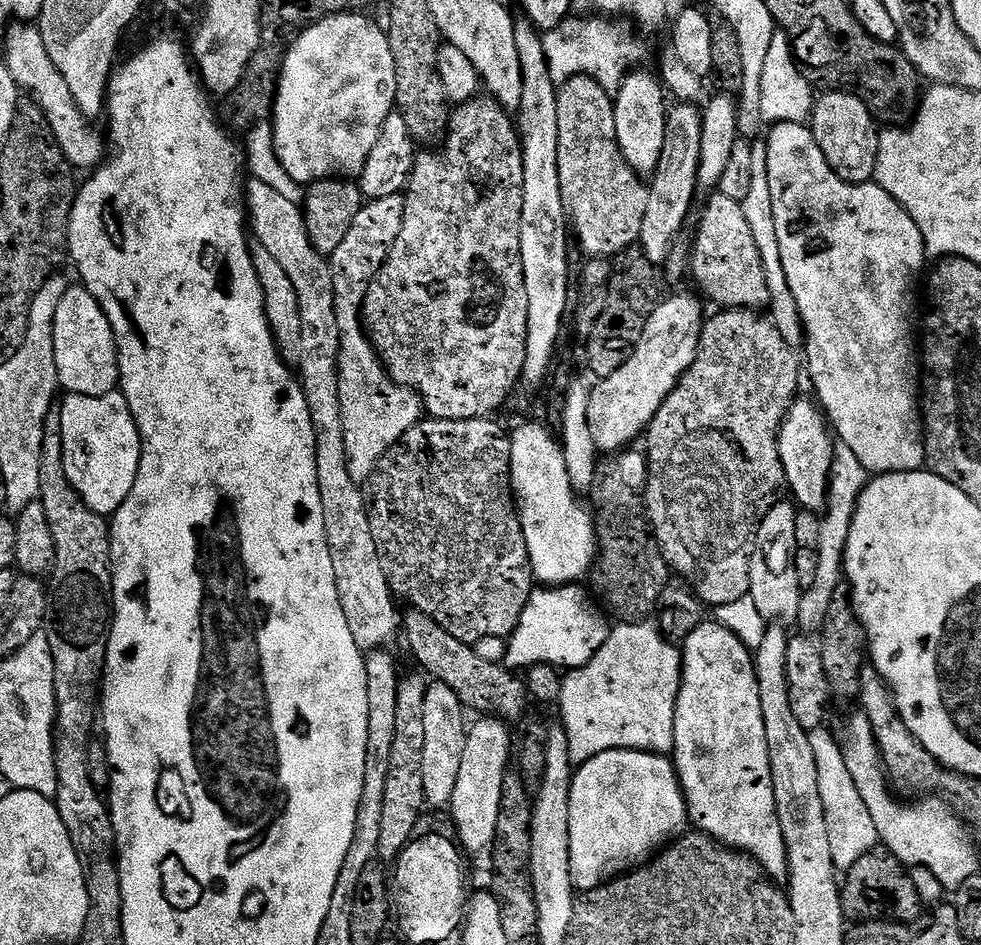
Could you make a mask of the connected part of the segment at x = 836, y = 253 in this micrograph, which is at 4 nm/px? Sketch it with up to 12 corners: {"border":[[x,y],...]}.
{"border":[[811,127],[766,151],[806,376],[869,474],[925,467],[920,227]]}

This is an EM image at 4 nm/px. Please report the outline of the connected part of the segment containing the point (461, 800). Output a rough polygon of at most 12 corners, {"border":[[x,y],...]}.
{"border":[[480,718],[463,737],[450,819],[459,843],[496,839],[514,736]]}

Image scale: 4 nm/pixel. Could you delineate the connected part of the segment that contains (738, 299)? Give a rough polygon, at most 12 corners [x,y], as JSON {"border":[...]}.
{"border":[[741,203],[700,216],[688,270],[722,310],[762,310],[769,283]]}

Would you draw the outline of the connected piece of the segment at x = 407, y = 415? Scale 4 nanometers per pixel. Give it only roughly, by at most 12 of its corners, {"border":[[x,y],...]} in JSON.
{"border":[[404,196],[365,203],[330,257],[338,402],[363,485],[422,419],[362,323]]}

